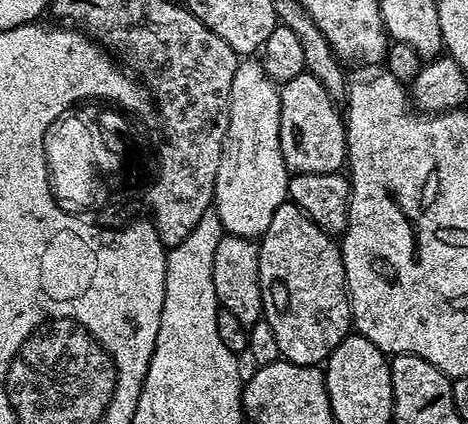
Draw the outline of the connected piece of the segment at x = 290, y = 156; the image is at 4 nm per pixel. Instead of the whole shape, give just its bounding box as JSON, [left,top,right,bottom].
[279,73,346,174]

